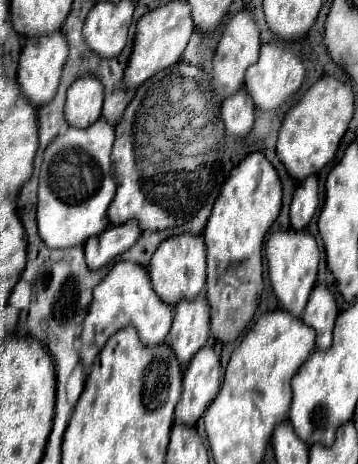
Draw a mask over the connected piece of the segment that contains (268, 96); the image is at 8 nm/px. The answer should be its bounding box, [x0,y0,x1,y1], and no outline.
[244,43,306,111]

